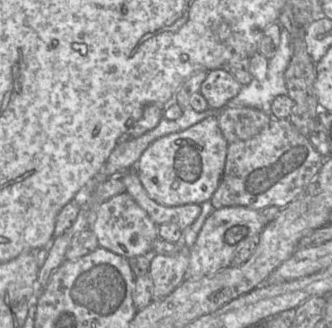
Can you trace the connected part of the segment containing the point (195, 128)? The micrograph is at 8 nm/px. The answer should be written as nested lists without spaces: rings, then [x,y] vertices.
[[[215,116],[152,142],[136,163],[136,172],[145,191],[165,206],[202,204],[210,201],[224,171],[228,142]]]

